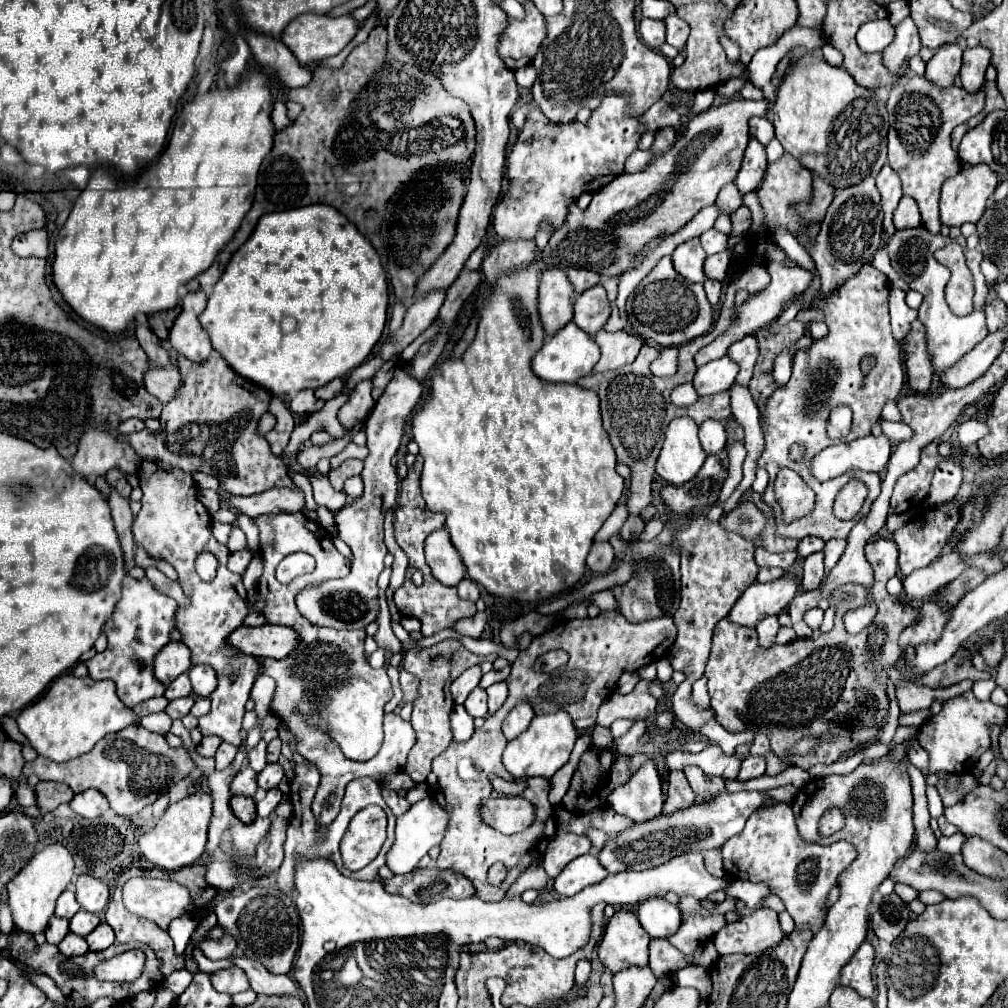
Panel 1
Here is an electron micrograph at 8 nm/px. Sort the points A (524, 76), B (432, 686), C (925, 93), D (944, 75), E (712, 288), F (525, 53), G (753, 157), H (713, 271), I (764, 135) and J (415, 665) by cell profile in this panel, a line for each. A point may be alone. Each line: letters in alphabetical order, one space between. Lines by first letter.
A
B J
C
D
E
F
G
H
I

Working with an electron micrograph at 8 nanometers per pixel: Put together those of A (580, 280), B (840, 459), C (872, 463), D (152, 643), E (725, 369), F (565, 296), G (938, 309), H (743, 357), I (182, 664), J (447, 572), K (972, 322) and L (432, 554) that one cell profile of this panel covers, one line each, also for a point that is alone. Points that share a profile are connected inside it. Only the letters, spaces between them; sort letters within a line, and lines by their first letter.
A
B C
D
E
F
G K
H
I
J L

